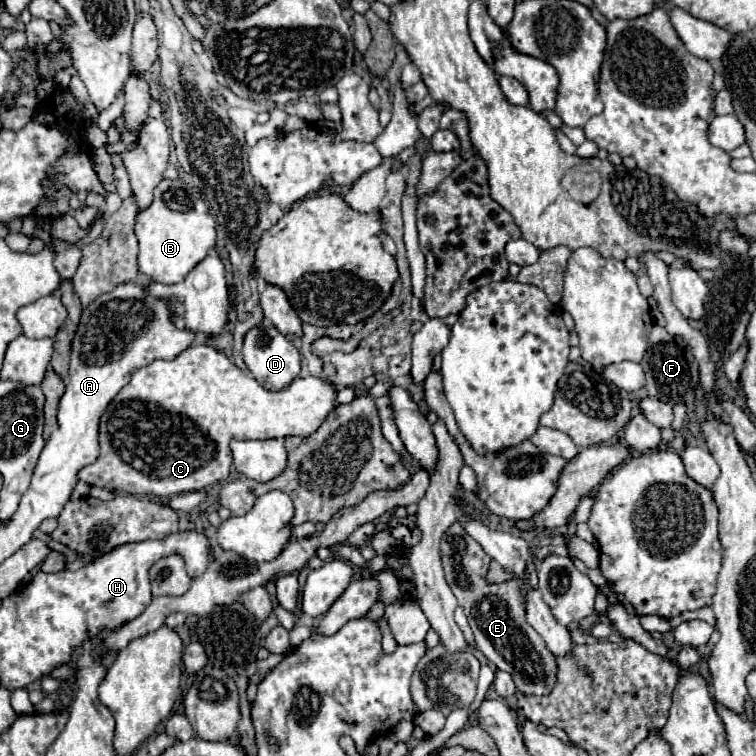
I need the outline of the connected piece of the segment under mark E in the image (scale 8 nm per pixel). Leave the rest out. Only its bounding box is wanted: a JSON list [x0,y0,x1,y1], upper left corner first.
[440,521,556,695]

